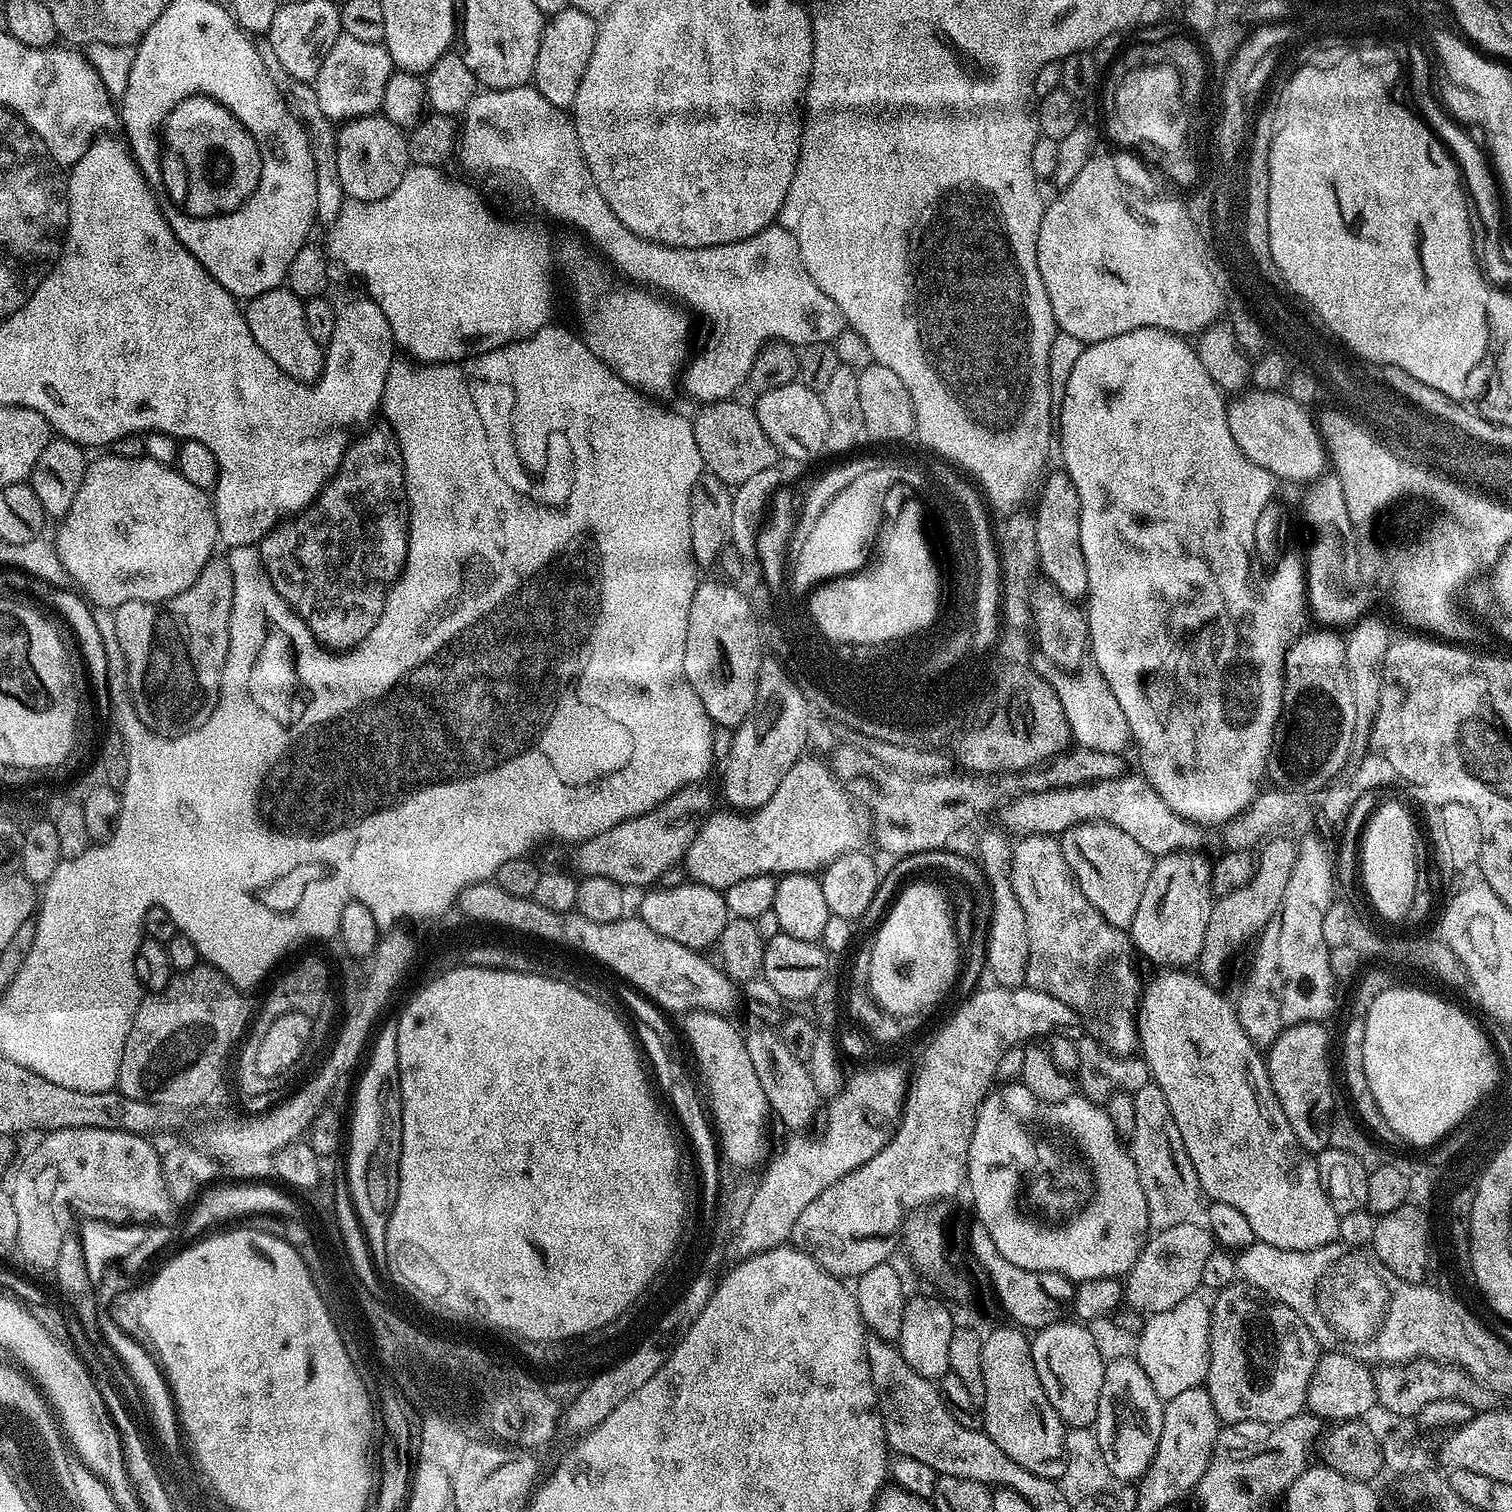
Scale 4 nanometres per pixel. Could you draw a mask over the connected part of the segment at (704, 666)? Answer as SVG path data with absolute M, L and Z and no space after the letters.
M731 583L697 585L695 602L692 606L690 643L688 646L688 681L694 686L694 694L702 702L706 714L713 725L739 729L739 724L748 720L748 715L756 708L756 683L760 680L760 650L762 639L757 624L756 612L747 595Z

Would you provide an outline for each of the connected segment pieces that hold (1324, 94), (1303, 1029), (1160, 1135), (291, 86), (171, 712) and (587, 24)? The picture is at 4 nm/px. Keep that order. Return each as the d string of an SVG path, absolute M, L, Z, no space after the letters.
M1344 62L1344 72L1300 69L1300 75L1296 74L1296 80L1292 80L1290 97L1292 104L1284 134L1277 138L1274 158L1268 161L1270 190L1266 197L1270 222L1270 254L1282 279L1289 290L1298 298L1304 299L1319 318L1330 326L1333 334L1361 359L1406 370L1410 378L1418 378L1418 382L1426 382L1426 386L1447 396L1460 398L1467 395L1466 378L1470 378L1470 370L1481 364L1490 352L1487 310L1482 306L1481 297L1472 296L1472 292L1487 293L1490 284L1476 258L1475 243L1472 240L1474 216L1470 211L1462 173L1452 153L1411 107L1400 112L1399 99L1380 96L1380 80L1370 80L1370 72L1356 72L1354 62Z
M1323 1023L1318 1024L1297 1024L1294 1028L1287 1028L1283 1034L1277 1035L1276 1040L1273 1044L1267 1049L1266 1052L1266 1063L1268 1066L1268 1077L1270 1082L1274 1086L1276 1091L1276 1097L1278 1102L1282 1106L1282 1110L1286 1114L1286 1118L1290 1122L1290 1126L1294 1130L1294 1134L1298 1138L1298 1142L1302 1147L1305 1148L1308 1152L1313 1154L1319 1154L1324 1151L1325 1148L1329 1147L1332 1143L1332 1114L1334 1111L1334 1099L1332 1100L1332 1068L1334 1072L1334 1064L1328 1061L1328 1051L1331 1050L1332 1044L1328 1041L1328 1032L1324 1029L1325 1025Z
M1149 1082L1134 1093L1134 1099L1135 1125L1130 1151L1132 1161L1136 1163L1140 1189L1146 1198L1149 1225L1156 1230L1179 1226L1195 1217L1192 1215L1199 1210L1202 1201L1194 1162L1190 1162L1190 1154L1186 1154L1182 1134L1178 1134L1178 1122L1174 1122L1174 1114L1170 1114L1166 1094L1162 1094L1160 1087Z
M264 38L256 44L258 54L266 66L266 70L272 75L276 82L276 87L287 97L288 108L293 116L304 126L304 131L308 134L308 141L312 147L312 157L316 163L316 181L318 182L318 202L316 203L316 214L319 223L327 226L335 225L337 218L340 217L340 211L344 206L346 199L342 190L342 178L338 172L338 142L336 141L337 129L333 121L326 118L322 112L322 102L318 102L318 94L311 83L295 80L278 62L278 54L274 54L274 46L271 39Z
M213 558L204 567L202 574L196 579L196 585L190 590L186 590L180 596L167 601L166 606L157 607L154 604L143 604L142 602L126 602L121 608L115 609L117 620L118 638L121 647L128 655L129 680L132 687L133 701L136 704L139 723L144 724L152 732L161 738L179 738L181 736L191 736L202 726L208 724L209 718L216 712L220 705L220 683L224 667L228 665L228 647L231 644L232 626L232 603L234 602L234 574L230 574L230 566L227 559Z
M571 7L562 14L551 17L544 29L544 37L540 43L534 86L554 106L565 110L575 109L578 90L596 46L597 21L591 20L582 10Z

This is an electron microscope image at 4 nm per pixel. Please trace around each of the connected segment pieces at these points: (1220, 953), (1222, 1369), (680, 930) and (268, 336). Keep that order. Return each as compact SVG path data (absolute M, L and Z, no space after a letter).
M1269 839L1259 849L1256 873L1252 881L1244 888L1219 897L1212 905L1210 926L1206 926L1206 938L1200 951L1198 972L1213 986L1219 985L1232 956L1238 955L1271 920L1277 919L1286 898L1287 887L1290 886L1290 878L1294 874L1297 845L1288 840L1276 839Z
M1236 1296L1225 1312L1216 1310L1212 1314L1212 1358L1206 1387L1216 1401L1216 1413L1228 1426L1246 1422L1275 1426L1301 1415L1308 1403L1312 1375L1316 1373L1316 1365L1320 1363L1322 1355L1314 1334L1306 1322L1302 1322L1302 1318L1290 1310L1290 1306L1252 1296Z
M687 882L688 884L680 884L674 890L664 890L662 892L649 891L644 901L640 904L639 919L643 920L646 926L650 926L650 930L654 930L654 934L662 934L662 938L670 938L670 942L678 942L687 948L697 950L708 950L711 946L719 945L721 936L724 935L728 928L730 913L728 910L728 901L723 891L702 887L695 882Z
M291 290L268 292L247 305L246 315L250 334L254 334L254 342L266 350L266 354L290 378L299 380L301 384L315 385L326 371L326 352L318 342L314 342L314 334L308 325L308 309Z

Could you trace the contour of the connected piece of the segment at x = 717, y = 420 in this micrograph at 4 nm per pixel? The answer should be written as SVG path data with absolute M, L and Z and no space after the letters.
M736 403L705 407L692 420L694 442L698 442L698 454L702 454L705 469L729 486L745 484L763 472L773 471L778 461L777 450L766 438L766 430L762 430L755 411L749 405L747 408Z

